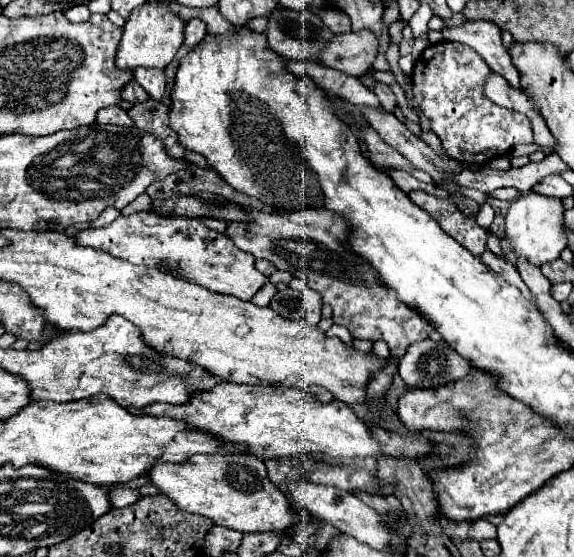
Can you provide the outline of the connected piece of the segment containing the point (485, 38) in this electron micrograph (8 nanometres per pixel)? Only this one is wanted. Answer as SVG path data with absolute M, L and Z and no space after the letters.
M466 21L460 27L444 27L442 35L446 41L458 41L472 47L492 71L500 73L510 85L520 87L518 71L514 69L506 47L502 45L500 29L494 21Z

